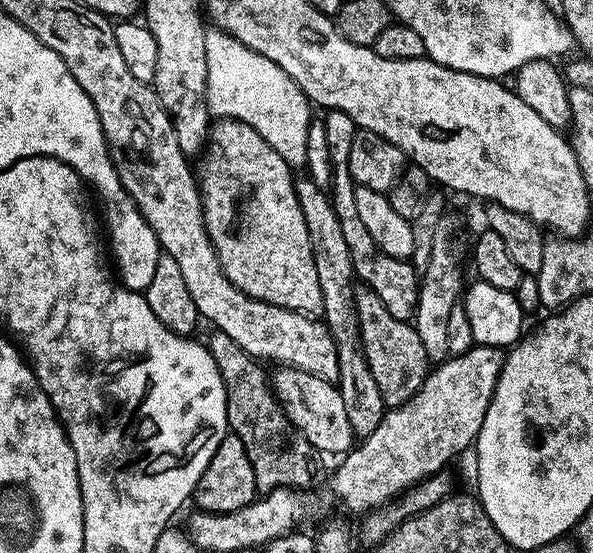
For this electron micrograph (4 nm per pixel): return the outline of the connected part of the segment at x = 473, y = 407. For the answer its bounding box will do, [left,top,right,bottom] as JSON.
[329,345,505,513]

